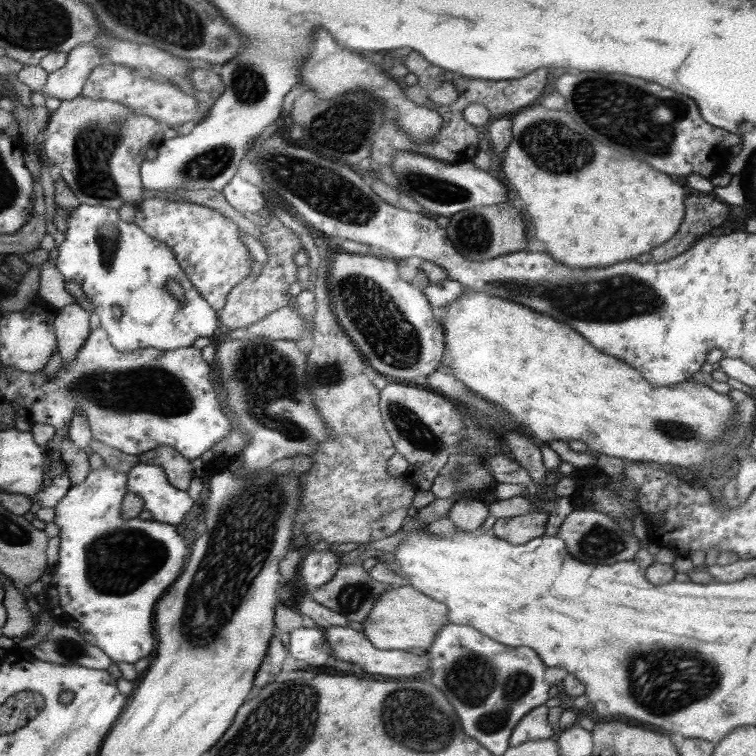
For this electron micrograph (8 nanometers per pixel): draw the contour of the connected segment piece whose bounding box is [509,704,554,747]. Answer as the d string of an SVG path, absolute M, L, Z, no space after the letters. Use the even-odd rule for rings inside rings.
M544 704L528 712L509 735L509 746L513 747L529 740L550 739L554 734L548 723L549 707Z

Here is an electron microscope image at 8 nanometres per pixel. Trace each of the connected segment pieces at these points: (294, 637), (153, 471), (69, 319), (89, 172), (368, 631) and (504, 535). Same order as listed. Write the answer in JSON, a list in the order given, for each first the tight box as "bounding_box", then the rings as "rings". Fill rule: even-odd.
[{"bounding_box":[288,627,332,665],"rings":[[[321,627],[294,628],[289,634],[288,652],[296,660],[306,662],[306,665],[330,665],[332,647],[325,639]]]},{"bounding_box":[127,463,194,526],"rings":[[[138,463],[132,468],[127,473],[127,490],[135,492],[144,501],[144,510],[149,510],[154,520],[174,526],[180,524],[184,516],[190,513],[190,508],[194,506],[194,501],[187,491],[174,488],[174,485],[169,483],[163,468],[153,464]]]},{"bounding_box":[54,303,90,362],"rings":[[[78,303],[68,304],[54,319],[57,352],[63,362],[72,362],[90,334],[90,318]]]},{"bounding_box":[42,96,165,211],"rings":[[[77,96],[72,100],[61,100],[60,107],[49,115],[49,121],[42,132],[44,154],[60,169],[60,176],[72,194],[81,204],[104,206],[116,211],[126,203],[138,203],[142,199],[142,180],[140,177],[140,161],[138,157],[148,148],[152,148],[154,138],[160,127],[165,127],[150,116],[135,115],[131,108],[113,100],[94,100],[85,96]]]},{"bounding_box":[361,584,448,652],"rings":[[[411,584],[385,590],[375,601],[369,616],[361,622],[364,626],[362,632],[376,648],[400,651],[420,648],[426,652],[432,646],[438,631],[448,623],[447,606],[432,600]]]},{"bounding_box":[491,510,548,544],"rings":[[[532,510],[524,515],[497,518],[491,533],[510,544],[524,544],[545,535],[548,514]]]}]

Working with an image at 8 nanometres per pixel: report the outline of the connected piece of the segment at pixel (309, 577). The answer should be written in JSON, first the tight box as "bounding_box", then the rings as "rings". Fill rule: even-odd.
{"bounding_box":[298,549,341,589],"rings":[[[324,549],[320,552],[313,551],[301,559],[298,569],[300,576],[310,589],[326,584],[337,573],[341,565],[340,558],[334,551]]]}

